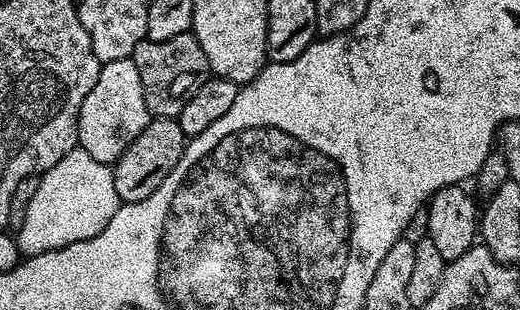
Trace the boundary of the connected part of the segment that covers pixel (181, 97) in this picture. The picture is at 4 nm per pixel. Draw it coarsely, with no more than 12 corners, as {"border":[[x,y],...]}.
{"border":[[193,32],[136,43],[151,118],[177,118],[211,76]]}

